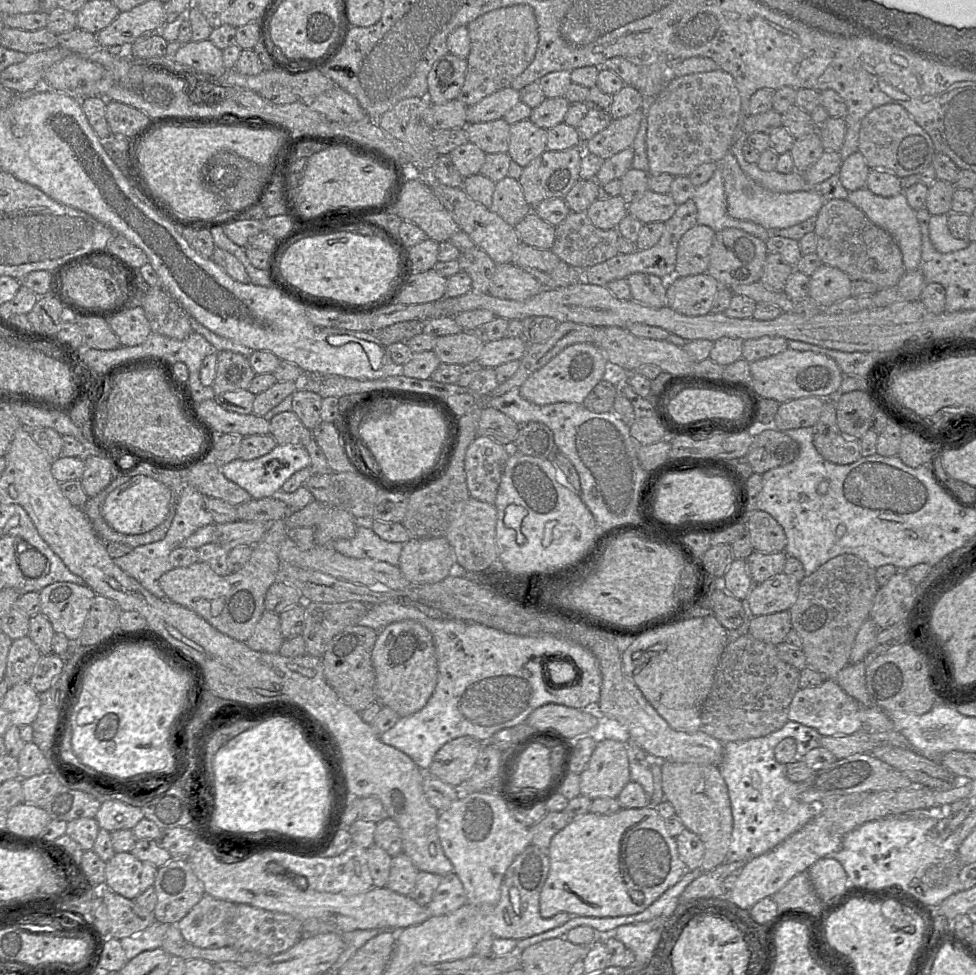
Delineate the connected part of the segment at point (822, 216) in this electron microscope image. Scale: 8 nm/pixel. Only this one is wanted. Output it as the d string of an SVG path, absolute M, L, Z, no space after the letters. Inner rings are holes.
M847 199L826 200L824 202L823 207L821 208L820 212L818 213L816 217L817 217L817 221L816 221L816 226L814 230L814 233L817 237L816 253L819 256L822 264L829 265L831 267L835 267L843 271L852 280L865 280L865 281L871 282L875 284L878 287L878 289L885 289L885 288L895 286L901 280L901 278L905 275L906 270L905 270L905 267L902 261L902 253L896 241L894 240L894 238L887 231L885 231L884 229L872 223L861 210L859 210L856 206L854 206Z

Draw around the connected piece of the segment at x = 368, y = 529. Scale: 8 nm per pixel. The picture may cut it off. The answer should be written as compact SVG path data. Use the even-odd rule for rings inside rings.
M357 521L356 534L351 539L336 540L330 546L344 556L356 559L373 559L399 565L405 543L388 542L372 530L372 521Z

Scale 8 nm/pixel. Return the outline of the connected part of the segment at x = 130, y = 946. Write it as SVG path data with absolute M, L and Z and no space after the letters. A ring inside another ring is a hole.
M154 921L146 929L120 939L120 944L125 951L127 959L133 959L143 951L162 948L164 935L168 930L169 925L170 923Z

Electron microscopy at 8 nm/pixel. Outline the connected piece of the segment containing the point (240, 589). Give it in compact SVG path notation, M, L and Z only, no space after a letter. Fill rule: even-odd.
M314 500L285 519L267 522L263 537L252 547L249 560L237 572L219 576L209 564L198 561L190 566L173 568L166 572L160 577L159 585L171 602L194 611L221 633L240 642L246 642L266 611L265 597L268 589L277 582L279 550L288 537L288 530L298 527L314 528L329 507L334 506Z

